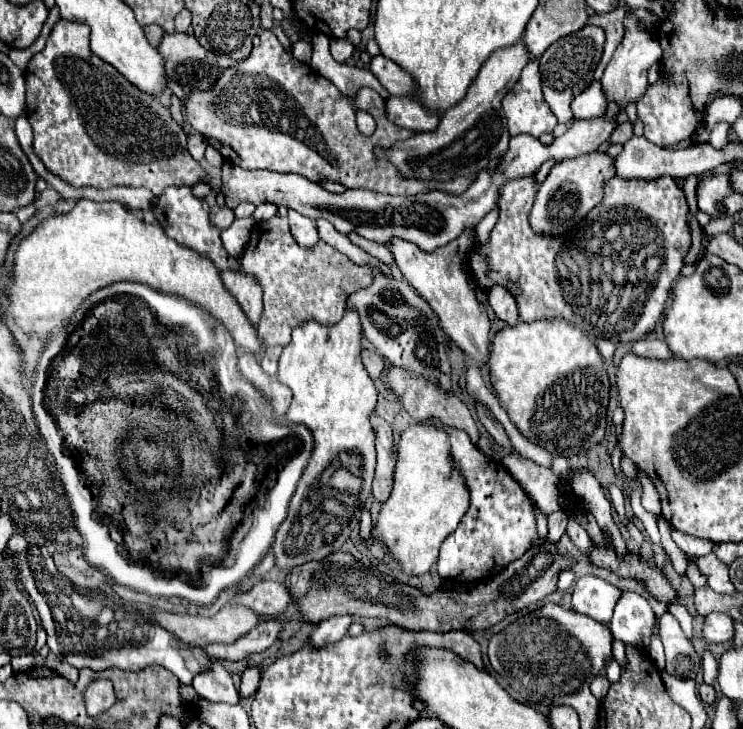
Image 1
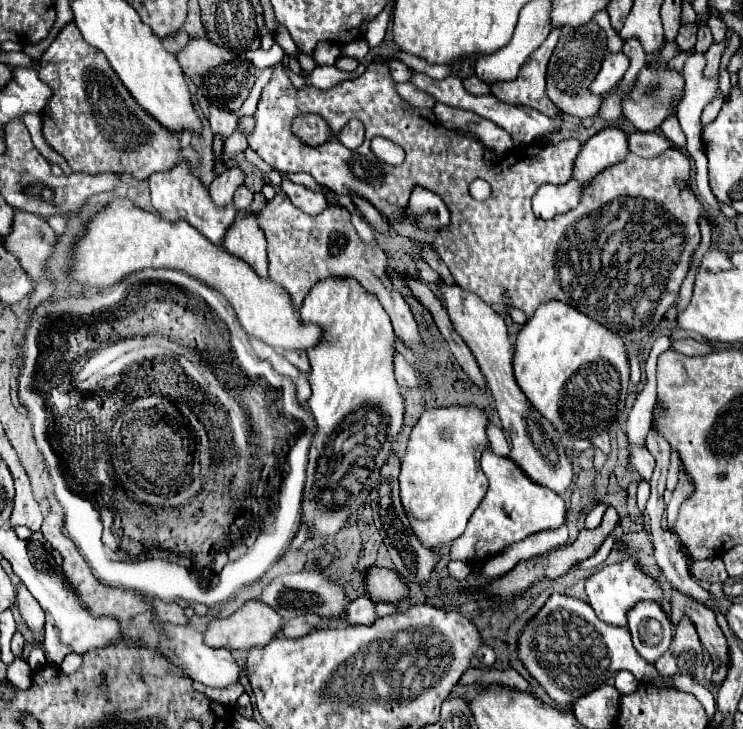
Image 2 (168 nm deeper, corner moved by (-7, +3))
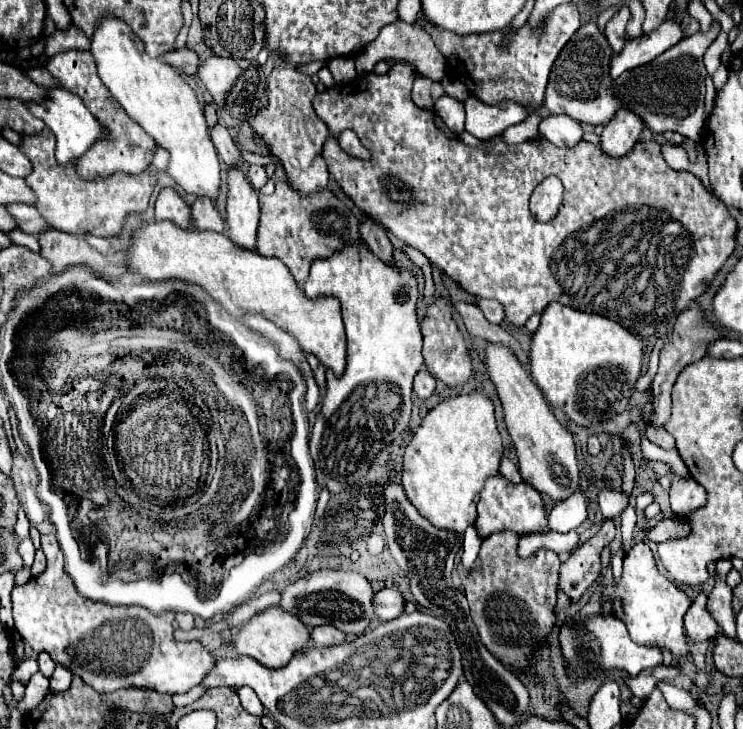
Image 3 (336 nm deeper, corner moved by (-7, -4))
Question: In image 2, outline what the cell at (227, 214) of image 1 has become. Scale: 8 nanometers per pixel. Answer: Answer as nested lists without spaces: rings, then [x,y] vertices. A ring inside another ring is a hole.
[[[245,184],[239,186],[237,192],[235,192],[235,198],[233,198],[235,208],[237,208],[237,210],[247,210],[247,208],[251,206],[251,202],[253,202],[253,192],[251,192]]]

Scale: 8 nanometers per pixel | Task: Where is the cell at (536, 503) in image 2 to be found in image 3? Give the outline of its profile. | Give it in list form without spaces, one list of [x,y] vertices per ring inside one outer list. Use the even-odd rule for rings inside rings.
[[[503,475],[489,477],[485,483],[485,489],[481,491],[481,499],[477,505],[477,519],[475,529],[481,539],[487,539],[493,533],[501,531],[513,531],[517,535],[529,535],[529,533],[545,533],[549,531],[549,519],[547,509],[543,503],[543,497],[539,491],[535,491],[527,483],[511,483]]]

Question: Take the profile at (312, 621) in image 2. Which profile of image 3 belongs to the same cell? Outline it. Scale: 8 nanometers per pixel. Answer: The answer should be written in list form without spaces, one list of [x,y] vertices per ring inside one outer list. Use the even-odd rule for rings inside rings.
[[[319,625],[311,629],[311,641],[315,647],[329,647],[339,645],[345,641],[345,633],[335,629],[333,625]]]

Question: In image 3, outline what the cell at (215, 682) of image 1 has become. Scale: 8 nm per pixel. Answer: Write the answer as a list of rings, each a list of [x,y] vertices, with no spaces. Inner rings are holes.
[[[55,533],[41,535],[41,549],[43,549],[43,553],[45,553],[45,557],[47,557],[47,569],[45,569],[45,573],[39,575],[39,577],[31,577],[29,583],[25,583],[23,587],[15,587],[13,593],[11,593],[11,597],[13,597],[15,629],[19,631],[19,635],[23,637],[23,641],[29,643],[37,653],[47,651],[57,663],[61,663],[63,667],[67,667],[69,671],[73,671],[73,675],[83,677],[83,681],[89,683],[91,687],[95,687],[95,691],[99,691],[99,693],[113,693],[113,691],[117,691],[117,689],[125,689],[125,687],[131,687],[131,685],[135,685],[135,687],[151,687],[151,689],[155,689],[155,691],[159,689],[161,693],[187,693],[191,687],[203,683],[203,679],[205,679],[205,677],[209,675],[209,671],[215,667],[215,657],[213,657],[213,653],[211,653],[209,649],[205,649],[199,641],[179,643],[179,641],[173,639],[173,625],[171,625],[171,621],[175,619],[175,613],[167,611],[167,613],[161,613],[161,615],[153,615],[153,613],[149,613],[149,611],[143,609],[143,607],[121,607],[121,605],[109,605],[109,603],[95,603],[95,601],[91,601],[91,599],[79,595],[77,589],[75,589],[73,579],[65,573],[63,553],[61,553],[61,549],[59,549],[59,545],[57,545]]]

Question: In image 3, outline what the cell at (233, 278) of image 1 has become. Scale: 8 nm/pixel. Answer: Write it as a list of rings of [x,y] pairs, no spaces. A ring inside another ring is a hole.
[[[229,169],[229,193],[227,193],[227,227],[229,239],[247,251],[257,251],[257,227],[259,227],[259,201],[251,191],[247,177],[241,169]]]

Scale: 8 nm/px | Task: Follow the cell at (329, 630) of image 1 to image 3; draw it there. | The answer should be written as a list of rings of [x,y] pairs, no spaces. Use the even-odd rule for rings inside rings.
[[[381,589],[373,595],[373,609],[379,621],[391,621],[403,613],[405,599],[397,589]]]

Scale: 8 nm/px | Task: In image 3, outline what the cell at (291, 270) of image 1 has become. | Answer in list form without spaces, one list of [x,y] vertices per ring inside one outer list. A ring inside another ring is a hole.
[[[281,179],[275,183],[273,195],[259,195],[259,203],[261,221],[257,235],[257,253],[283,261],[299,287],[307,281],[313,261],[327,259],[347,245],[363,243],[359,221],[353,215],[351,207],[345,201],[337,199],[329,189],[321,191],[319,195],[301,197],[299,193],[291,191],[285,179]]]

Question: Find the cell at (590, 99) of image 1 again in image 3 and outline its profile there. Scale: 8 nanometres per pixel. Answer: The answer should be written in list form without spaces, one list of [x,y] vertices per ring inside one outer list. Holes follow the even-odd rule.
[[[667,19],[661,23],[659,29],[655,29],[651,35],[641,35],[635,39],[635,43],[627,43],[621,53],[613,55],[609,75],[611,79],[617,79],[621,73],[631,71],[639,65],[645,65],[659,57],[663,51],[673,47],[683,39],[681,27],[675,19]]]

